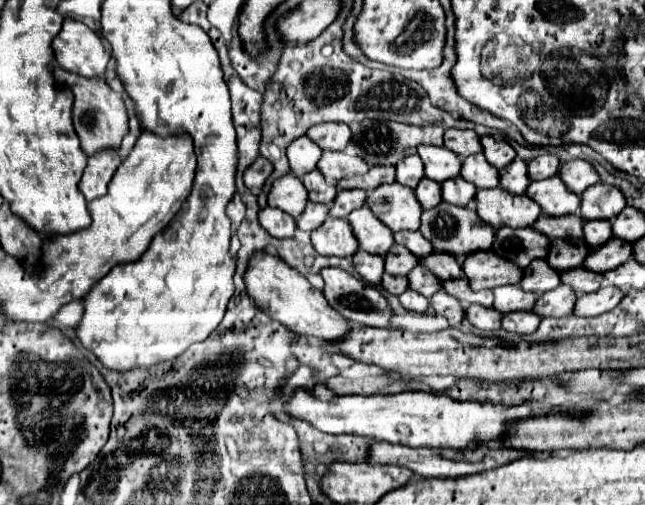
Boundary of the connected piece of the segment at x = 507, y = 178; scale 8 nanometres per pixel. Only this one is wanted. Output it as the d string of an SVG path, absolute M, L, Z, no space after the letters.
M514 159L510 165L506 165L504 169L498 171L500 173L500 187L514 193L514 195L522 195L528 187L528 175L526 175L526 161L522 159Z

